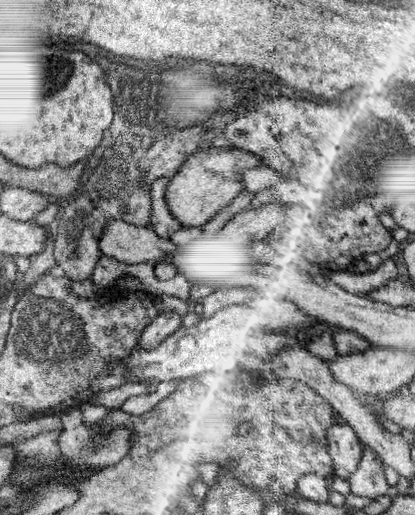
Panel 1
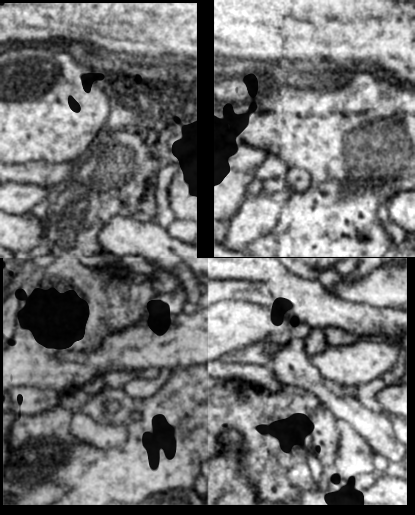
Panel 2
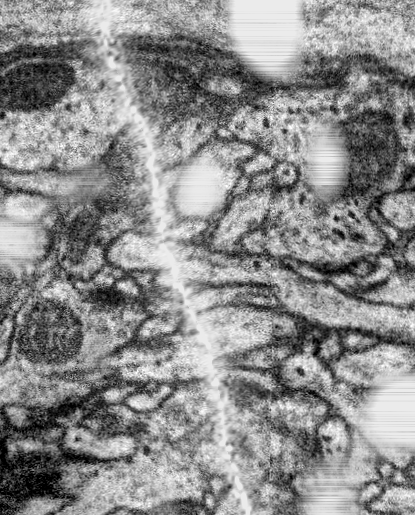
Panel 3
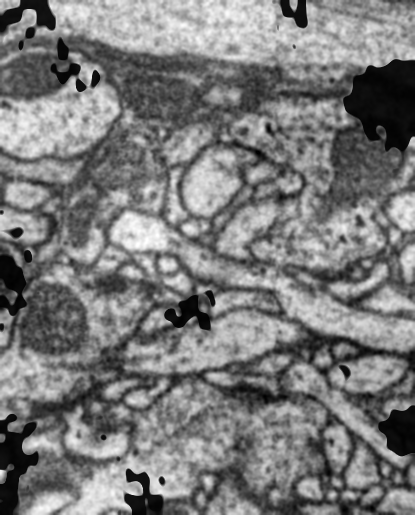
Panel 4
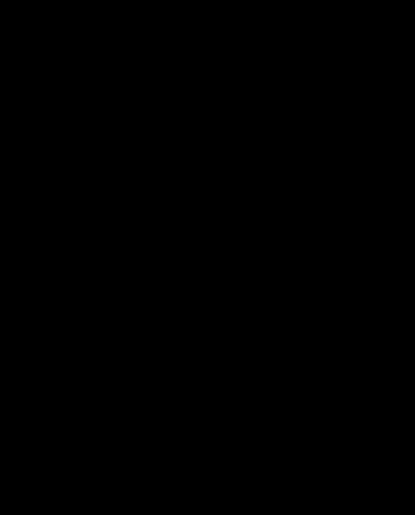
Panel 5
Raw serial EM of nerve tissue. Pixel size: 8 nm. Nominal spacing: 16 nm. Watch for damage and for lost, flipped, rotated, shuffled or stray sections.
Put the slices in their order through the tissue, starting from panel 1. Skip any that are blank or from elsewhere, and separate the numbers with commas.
1, 4, 3, 2

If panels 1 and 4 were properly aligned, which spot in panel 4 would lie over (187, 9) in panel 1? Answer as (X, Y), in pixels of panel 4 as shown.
(199, 11)

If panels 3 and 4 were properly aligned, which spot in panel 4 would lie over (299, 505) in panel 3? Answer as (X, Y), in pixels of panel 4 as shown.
(304, 508)

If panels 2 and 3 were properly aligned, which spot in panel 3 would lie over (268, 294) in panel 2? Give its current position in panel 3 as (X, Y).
(273, 297)

